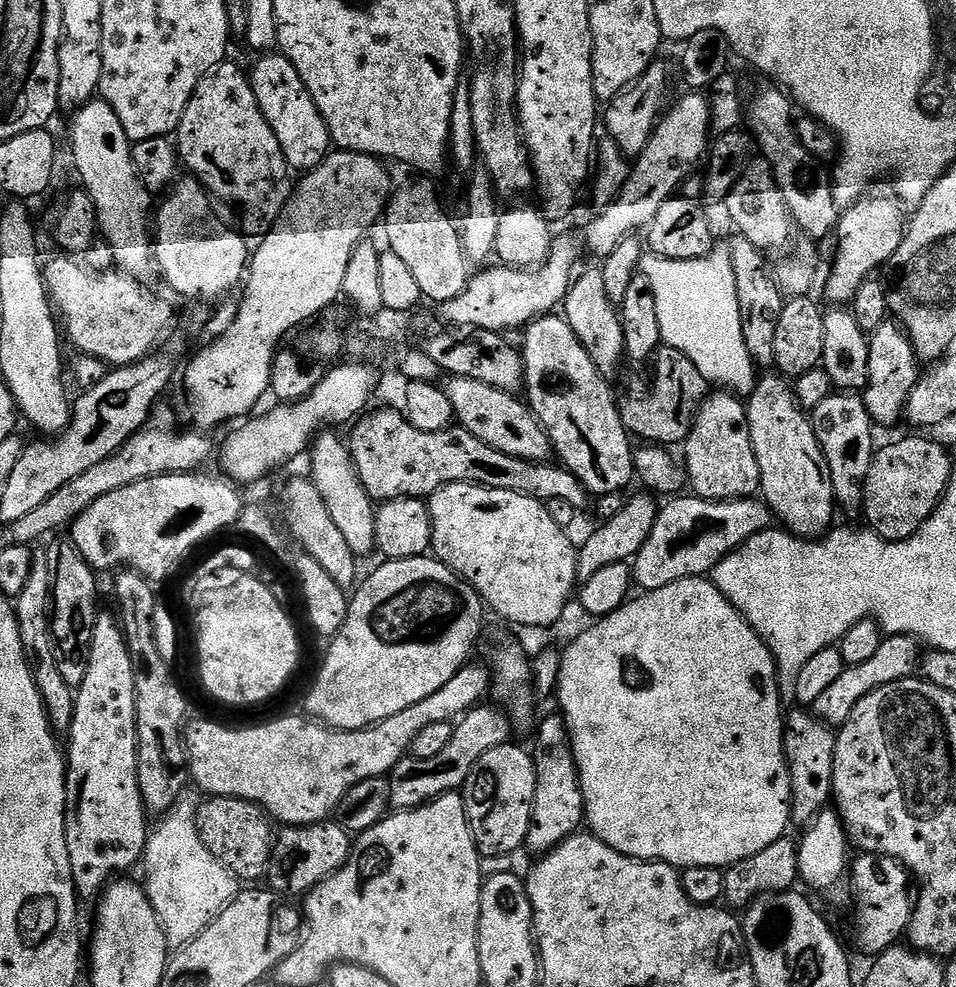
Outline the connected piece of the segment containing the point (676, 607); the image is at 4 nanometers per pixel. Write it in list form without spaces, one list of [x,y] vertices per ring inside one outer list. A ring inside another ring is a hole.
[[[711,579],[679,580],[638,596],[614,610],[614,614],[601,616],[592,622],[568,649],[563,649],[560,658],[560,677],[554,696],[560,699],[558,712],[568,727],[584,795],[586,824],[592,827],[589,828],[591,835],[632,860],[671,864],[677,870],[690,866],[714,866],[727,870],[758,854],[758,850],[766,850],[766,846],[785,839],[787,832],[784,831],[790,828],[792,791],[788,763],[784,757],[786,716],[780,701],[775,658],[746,617],[719,592]]]

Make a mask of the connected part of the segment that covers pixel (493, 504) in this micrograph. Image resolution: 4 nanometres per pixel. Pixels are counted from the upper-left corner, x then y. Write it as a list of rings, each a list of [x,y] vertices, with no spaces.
[[[444,484],[433,496],[427,497],[429,517],[432,520],[432,546],[431,551],[435,559],[442,561],[446,567],[452,569],[457,576],[461,576],[464,581],[474,589],[484,601],[489,609],[492,608],[504,620],[509,620],[512,624],[521,624],[524,628],[548,628],[551,624],[556,624],[564,616],[564,611],[568,608],[568,599],[573,599],[578,588],[578,577],[576,575],[576,554],[577,549],[572,548],[568,541],[569,533],[554,522],[548,513],[548,505],[545,501],[526,498],[522,494],[514,494],[510,490],[498,490],[497,488],[487,488],[481,484]]]

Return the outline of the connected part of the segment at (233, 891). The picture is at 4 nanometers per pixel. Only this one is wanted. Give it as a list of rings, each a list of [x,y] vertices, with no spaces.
[[[182,798],[168,815],[155,825],[148,837],[148,846],[142,857],[148,863],[148,900],[160,919],[162,930],[168,939],[169,949],[186,947],[222,910],[238,895],[237,877],[233,876],[202,842],[196,825],[197,801]]]

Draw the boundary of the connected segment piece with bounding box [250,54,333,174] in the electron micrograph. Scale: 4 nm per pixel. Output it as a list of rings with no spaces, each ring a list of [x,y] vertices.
[[[264,54],[250,68],[250,79],[254,98],[266,118],[270,122],[270,130],[274,130],[274,138],[278,138],[278,146],[282,146],[282,154],[286,158],[289,169],[307,174],[318,167],[330,154],[333,147],[332,135],[328,133],[326,122],[314,106],[314,98],[310,98],[310,90],[306,90],[306,82],[294,70],[294,66],[283,54]]]

